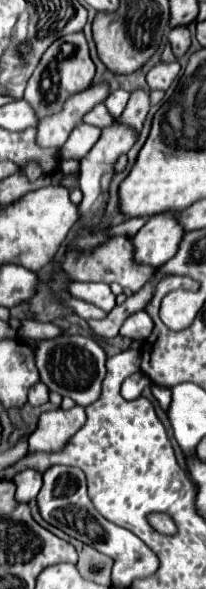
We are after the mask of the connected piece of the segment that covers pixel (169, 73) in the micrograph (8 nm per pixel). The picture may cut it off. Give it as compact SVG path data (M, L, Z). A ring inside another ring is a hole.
M160 62L160 64L156 64L146 76L150 90L168 90L172 80L178 76L178 72L180 72L178 62L172 62L172 64L162 64Z

